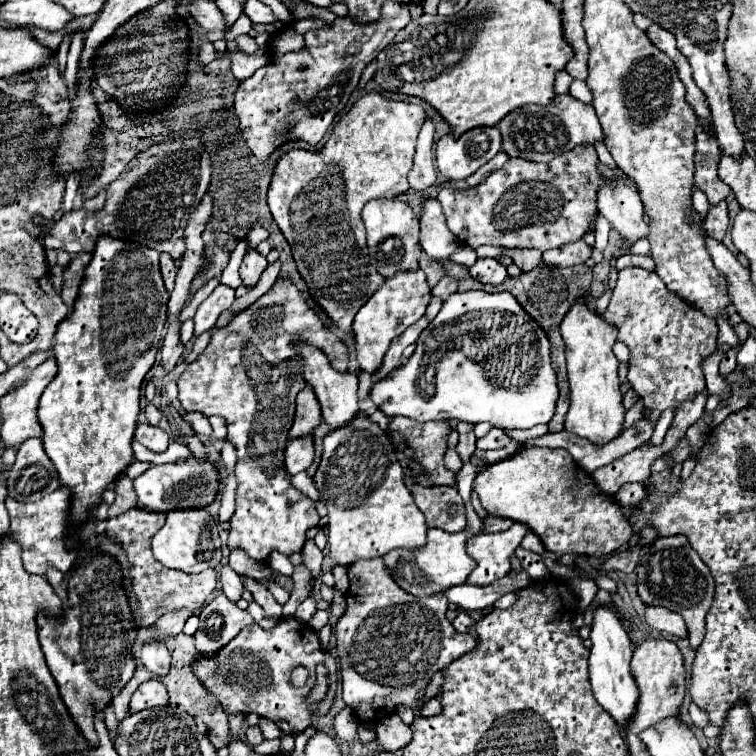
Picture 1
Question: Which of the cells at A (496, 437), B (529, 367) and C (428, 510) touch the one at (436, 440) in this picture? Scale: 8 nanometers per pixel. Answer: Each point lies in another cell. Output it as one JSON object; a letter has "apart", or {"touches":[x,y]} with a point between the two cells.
{"A":"apart","B":{"touches":[423,421]},"C":{"touches":[445,485]}}

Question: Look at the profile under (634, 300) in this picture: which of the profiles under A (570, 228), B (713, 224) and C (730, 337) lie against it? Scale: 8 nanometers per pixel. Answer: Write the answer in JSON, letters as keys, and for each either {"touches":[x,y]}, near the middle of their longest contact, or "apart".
{"A":"apart","B":"apart","C":{"touches":[717,330]}}

